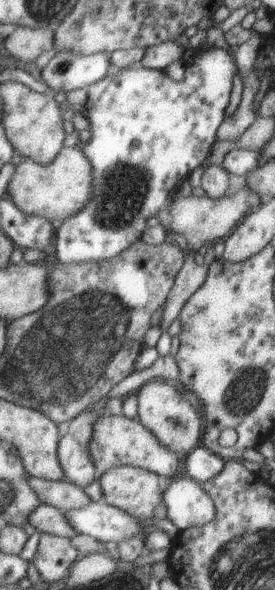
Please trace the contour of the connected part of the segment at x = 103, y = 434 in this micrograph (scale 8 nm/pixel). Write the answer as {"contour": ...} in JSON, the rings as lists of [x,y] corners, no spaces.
{"contour":[[[104,412],[95,424],[90,452],[97,478],[122,465],[140,467],[160,476],[173,477],[174,474],[177,474],[177,468],[183,462],[175,452],[165,447],[156,438],[156,435],[139,420],[129,419],[124,415],[112,416],[108,412]]]}

